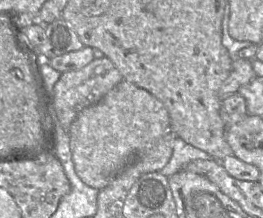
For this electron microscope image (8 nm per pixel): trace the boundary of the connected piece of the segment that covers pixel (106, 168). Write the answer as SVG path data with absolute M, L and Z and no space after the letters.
M122 80L98 103L81 111L68 129L76 174L88 186L101 190L169 131L170 117L163 103L147 90Z

